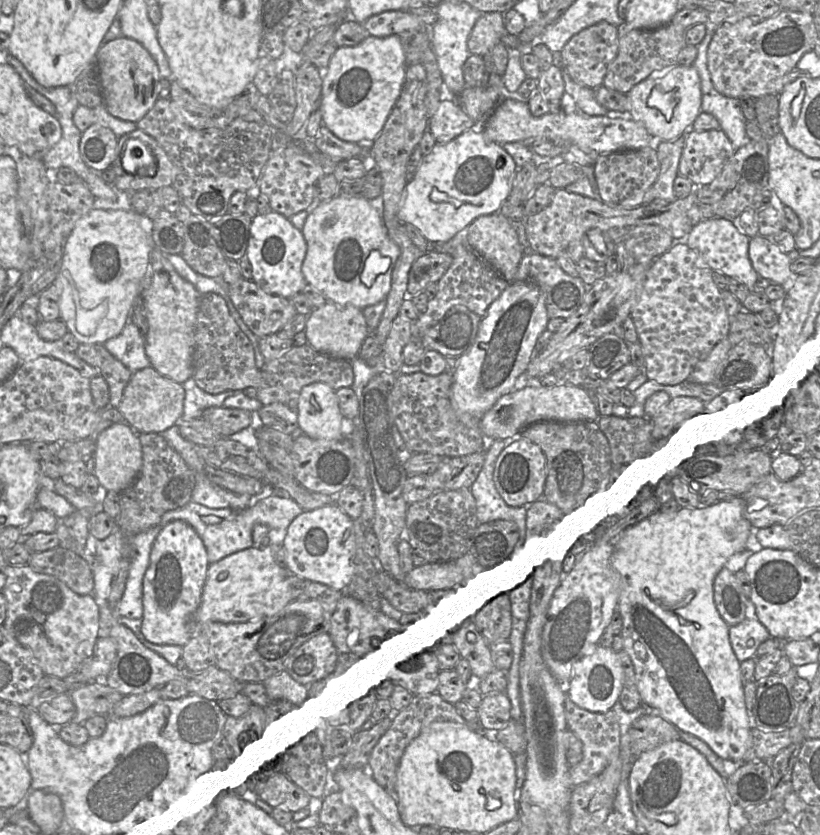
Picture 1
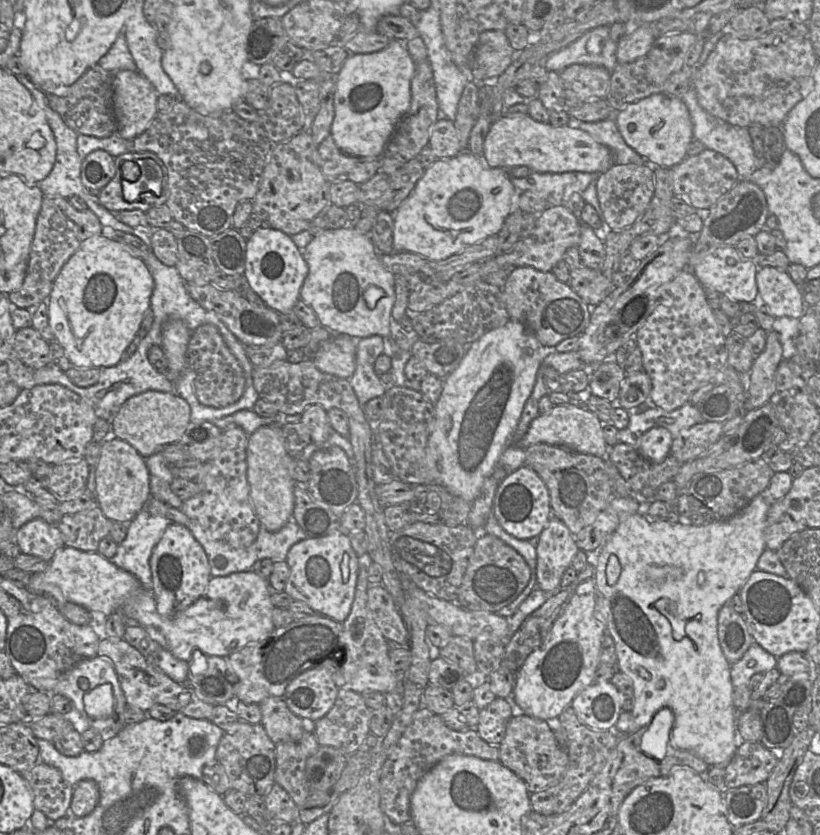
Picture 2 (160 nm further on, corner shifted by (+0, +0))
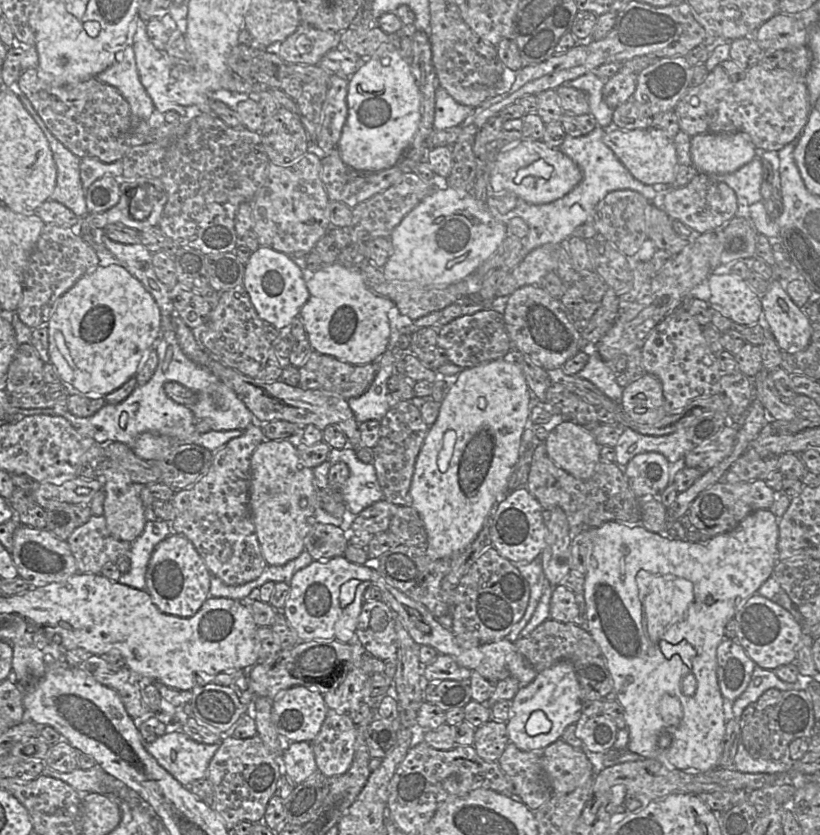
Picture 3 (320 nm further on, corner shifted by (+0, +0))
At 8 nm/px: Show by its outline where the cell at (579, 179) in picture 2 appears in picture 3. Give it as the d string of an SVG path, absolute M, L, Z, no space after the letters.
M597 126L592 132L580 137L566 134L560 151L568 156L582 172L581 181L565 196L548 204L528 204L518 198L516 206L508 215L504 215L504 223L515 217L524 220L529 228L526 237L522 239L526 255L545 244L561 245L567 249L567 240L573 236L573 231L593 216L594 208L609 192L616 190L632 190L643 195L650 202L657 195L654 186L645 185L636 180L618 160L613 151L603 142L606 129Z

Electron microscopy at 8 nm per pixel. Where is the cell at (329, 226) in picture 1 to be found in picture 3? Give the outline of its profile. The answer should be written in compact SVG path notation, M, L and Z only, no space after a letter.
M335 262L312 273L303 269L309 298L300 316L312 350L354 365L379 361L387 350L390 337L388 313L393 301L371 291L358 269Z

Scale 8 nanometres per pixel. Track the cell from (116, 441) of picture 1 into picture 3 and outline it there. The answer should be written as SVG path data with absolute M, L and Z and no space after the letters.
M106 469L97 479L105 493L103 514L108 530L117 539L132 542L141 534L146 522L145 507L138 489L138 486L145 485L132 483L120 470Z

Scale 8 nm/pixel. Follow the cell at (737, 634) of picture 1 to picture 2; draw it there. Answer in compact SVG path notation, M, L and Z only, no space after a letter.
M754 642L743 657L731 666L731 680L734 688L748 685L755 673L766 673L777 668L778 658Z

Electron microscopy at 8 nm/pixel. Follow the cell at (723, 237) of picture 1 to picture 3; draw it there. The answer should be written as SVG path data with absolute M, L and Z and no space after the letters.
M712 273L708 278L710 288L710 305L716 307L726 317L740 325L760 323L765 329L768 324L763 315L760 296L748 285L745 279L733 275Z

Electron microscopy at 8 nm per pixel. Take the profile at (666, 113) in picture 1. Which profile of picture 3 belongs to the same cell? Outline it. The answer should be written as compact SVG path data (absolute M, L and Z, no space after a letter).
M612 127L606 129L603 142L636 180L654 186L658 193L675 180L679 168L676 148L674 141L663 131L655 128L623 130Z

